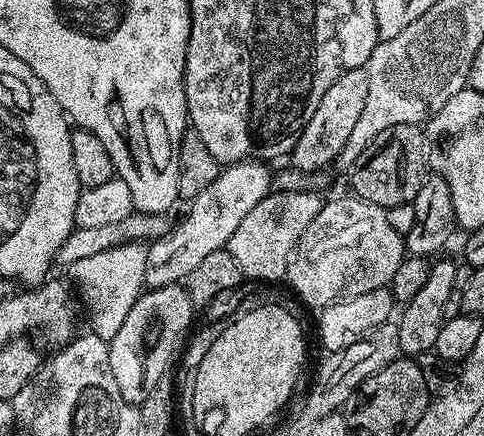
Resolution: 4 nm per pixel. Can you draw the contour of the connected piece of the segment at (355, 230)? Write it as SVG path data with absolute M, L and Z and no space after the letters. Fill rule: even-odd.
M346 195L337 197L334 201L326 200L322 204L321 210L311 220L311 225L293 249L284 280L289 281L290 287L297 292L297 297L303 304L310 305L314 311L320 311L336 301L346 301L355 295L367 295L367 291L386 288L399 268L399 263L406 256L404 240L397 234L395 227L391 227L385 210L375 203L367 203L361 197Z

